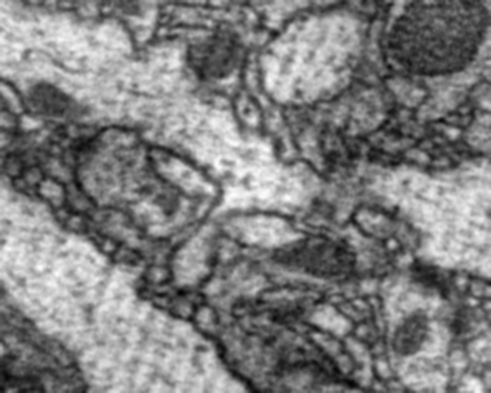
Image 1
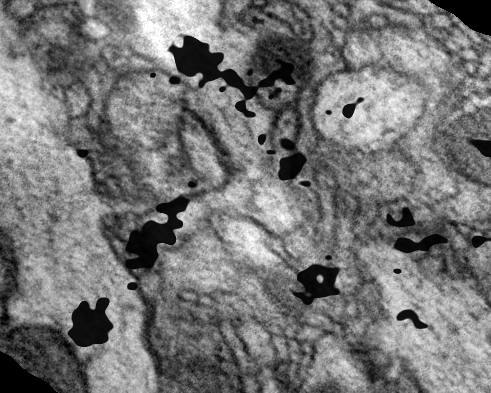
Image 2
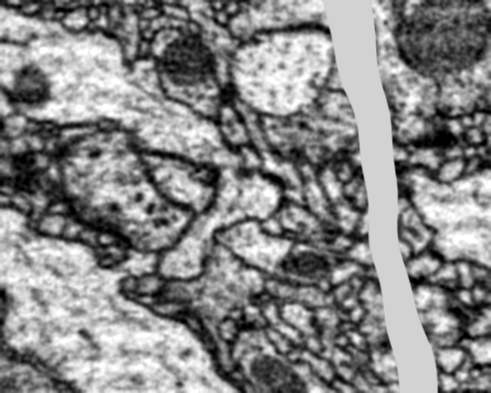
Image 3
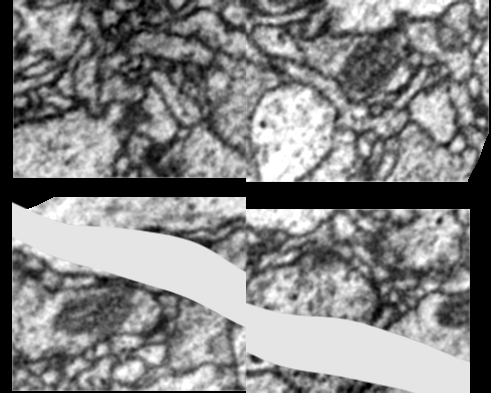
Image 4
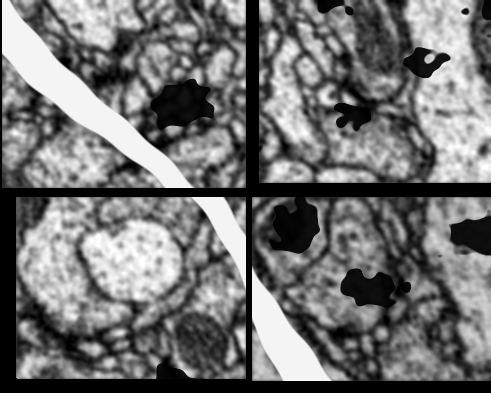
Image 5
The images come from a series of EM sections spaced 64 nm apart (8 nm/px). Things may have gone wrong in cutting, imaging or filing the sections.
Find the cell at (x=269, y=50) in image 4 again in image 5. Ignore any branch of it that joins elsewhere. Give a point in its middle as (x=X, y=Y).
(x=281, y=174)

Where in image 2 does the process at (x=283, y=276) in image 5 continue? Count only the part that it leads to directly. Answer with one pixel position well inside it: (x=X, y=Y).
(x=206, y=156)

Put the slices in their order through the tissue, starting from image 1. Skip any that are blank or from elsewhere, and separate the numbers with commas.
1, 2, 3, 4, 5

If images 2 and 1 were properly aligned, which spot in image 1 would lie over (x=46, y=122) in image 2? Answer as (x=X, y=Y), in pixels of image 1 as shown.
(x=35, y=227)

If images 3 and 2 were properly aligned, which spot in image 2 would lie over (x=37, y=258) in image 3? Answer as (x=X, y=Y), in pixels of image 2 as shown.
(x=41, y=152)

